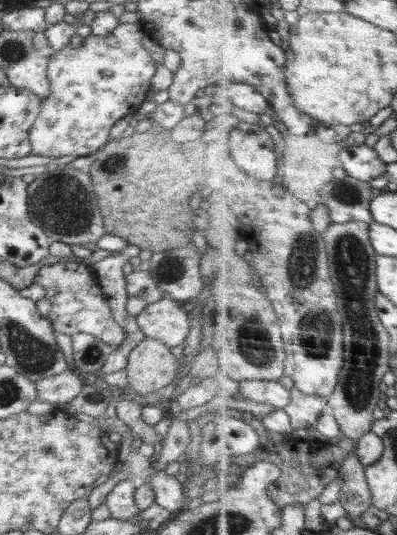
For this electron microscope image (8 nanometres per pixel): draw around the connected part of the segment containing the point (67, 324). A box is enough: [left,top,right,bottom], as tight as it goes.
[34,261,124,347]

